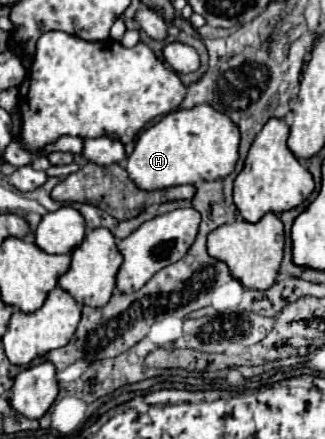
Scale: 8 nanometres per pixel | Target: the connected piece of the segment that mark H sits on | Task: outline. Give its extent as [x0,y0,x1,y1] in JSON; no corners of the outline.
[127,103,239,191]

